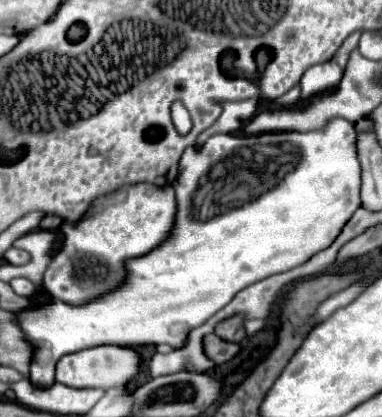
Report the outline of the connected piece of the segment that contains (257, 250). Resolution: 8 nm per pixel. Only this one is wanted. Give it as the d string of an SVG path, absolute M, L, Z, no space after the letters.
M336 117L322 131L288 133L288 139L292 139L292 143L304 145L300 145L300 161L290 173L286 173L276 189L266 191L264 195L260 195L260 199L244 203L242 207L208 221L194 221L190 215L190 205L194 191L198 189L200 175L208 175L208 171L212 169L212 161L216 161L214 149L210 147L210 141L206 147L188 147L180 159L178 177L172 183L178 203L172 235L168 235L168 239L164 239L164 243L160 243L160 247L154 247L148 255L128 259L124 263L126 277L120 287L114 287L112 291L108 291L108 295L100 295L100 299L92 299L92 303L84 303L80 307L72 307L60 299L52 299L46 305L18 313L16 323L24 331L26 339L30 339L34 345L30 361L30 381L36 387L50 387L54 383L54 367L62 355L106 343L128 347L168 343L178 349L184 345L190 329L208 321L218 309L228 305L238 291L270 275L284 273L308 261L312 255L316 255L316 251L326 249L360 205L360 163L356 157L354 127L346 119Z

